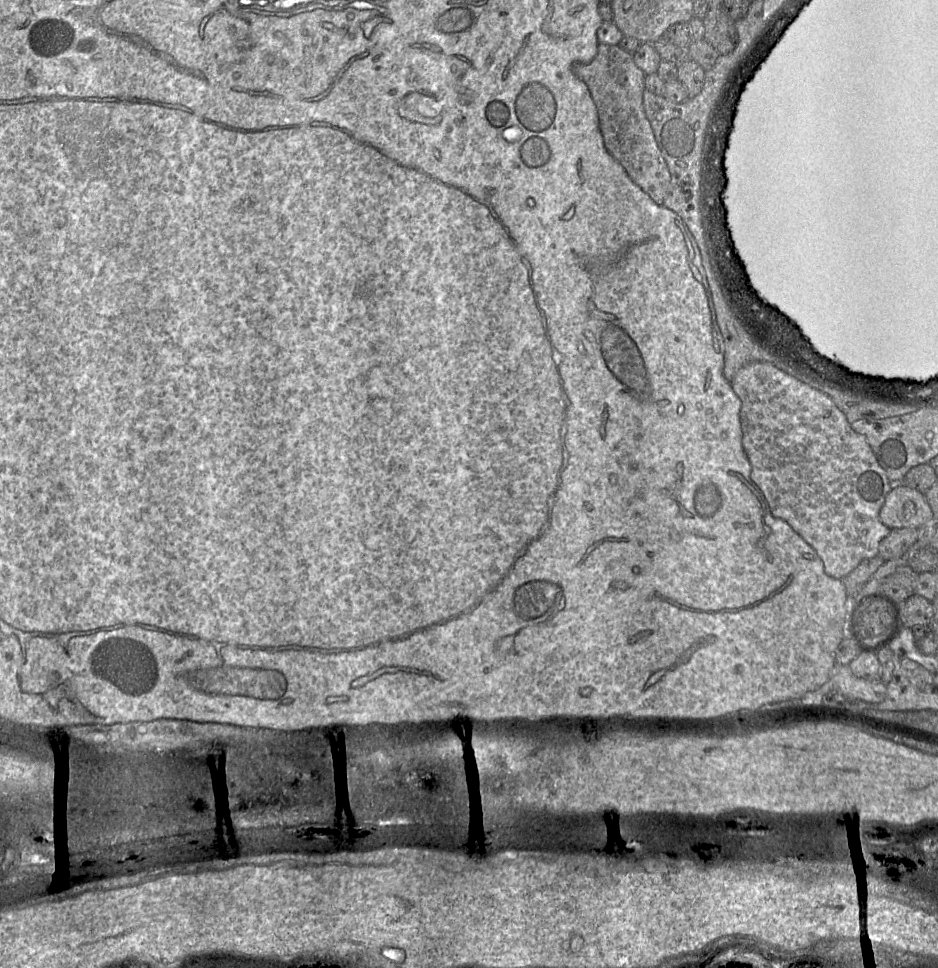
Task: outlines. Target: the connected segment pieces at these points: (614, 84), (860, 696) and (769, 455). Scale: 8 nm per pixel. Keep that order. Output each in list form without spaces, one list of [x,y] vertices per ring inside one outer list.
[[[598,43],[594,59],[589,64],[574,63],[572,72],[587,85],[590,91],[597,108],[600,130],[608,152],[621,164],[636,185],[647,193],[656,204],[662,205],[669,188],[670,172],[657,146],[650,122],[645,115],[643,107],[644,72],[635,65],[632,55],[618,45],[601,43]]]
[[[836,665],[830,680],[836,689],[848,699],[879,703],[886,695],[886,684],[856,677],[849,665]]]
[[[754,362],[738,370],[731,381],[732,389],[741,401],[740,424],[742,444],[751,464],[751,479],[762,492],[772,515],[786,521],[817,552],[824,564],[824,572],[834,578],[844,579],[859,563],[878,555],[881,540],[890,533],[890,528],[879,519],[879,511],[887,494],[894,485],[880,466],[864,435],[852,430],[845,415],[825,394],[810,388],[792,376],[765,362]]]

